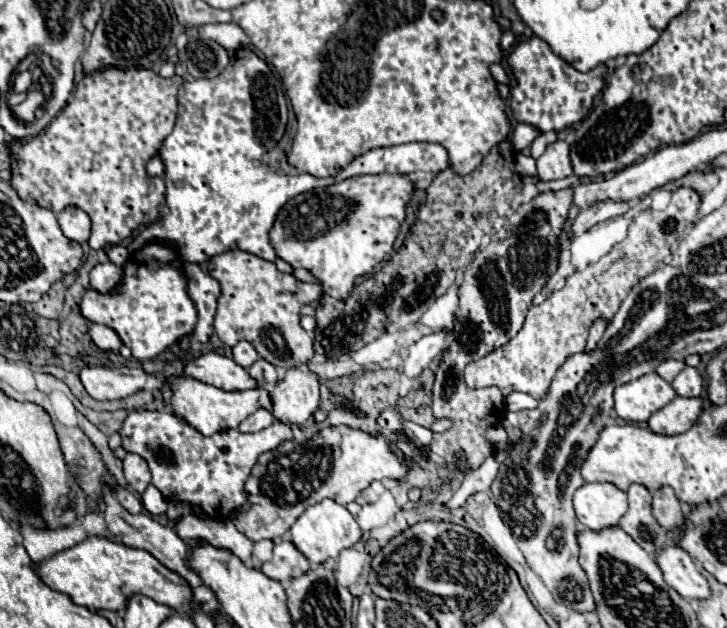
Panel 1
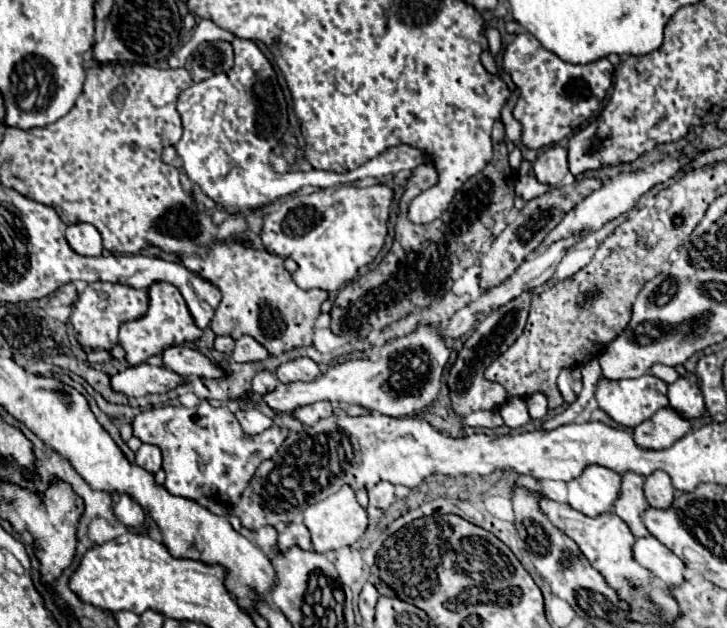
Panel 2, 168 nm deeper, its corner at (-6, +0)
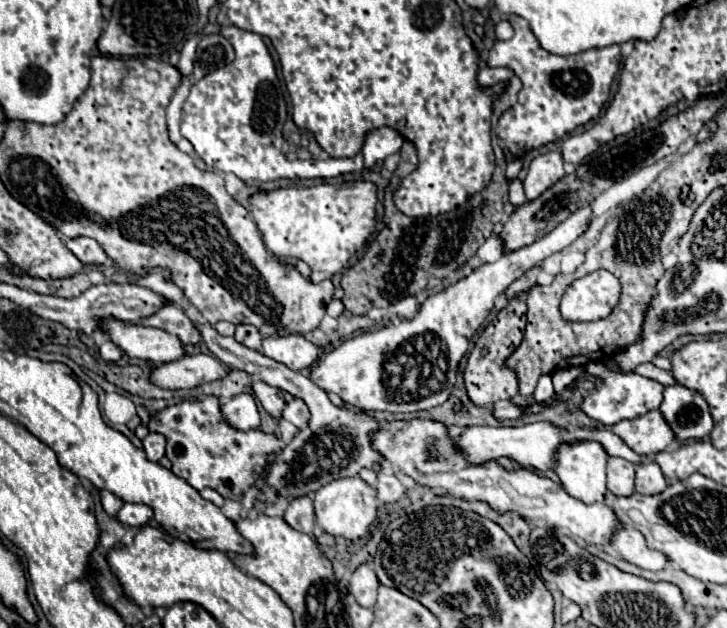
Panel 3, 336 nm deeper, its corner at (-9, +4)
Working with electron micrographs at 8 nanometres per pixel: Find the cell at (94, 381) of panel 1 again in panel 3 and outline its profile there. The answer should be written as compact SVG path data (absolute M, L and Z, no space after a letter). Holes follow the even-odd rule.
M196 354L182 356L176 362L162 364L160 368L152 368L152 380L160 384L160 388L194 388L204 382L220 380L228 374L228 368L214 358L212 354Z

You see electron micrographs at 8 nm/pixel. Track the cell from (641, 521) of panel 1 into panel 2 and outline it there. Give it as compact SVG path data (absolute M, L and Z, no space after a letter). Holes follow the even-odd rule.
M625 472L623 476L623 484L621 484L621 500L617 500L613 512L627 522L627 526L631 528L631 532L637 538L649 538L649 530L643 524L643 512L649 508L645 494L643 494L643 478L639 474L633 472Z

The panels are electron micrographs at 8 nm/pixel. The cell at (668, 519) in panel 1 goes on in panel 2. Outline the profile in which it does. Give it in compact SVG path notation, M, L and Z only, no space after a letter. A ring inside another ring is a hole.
M653 472L653 476L645 478L645 498L657 510L667 510L673 504L675 488L665 472Z

